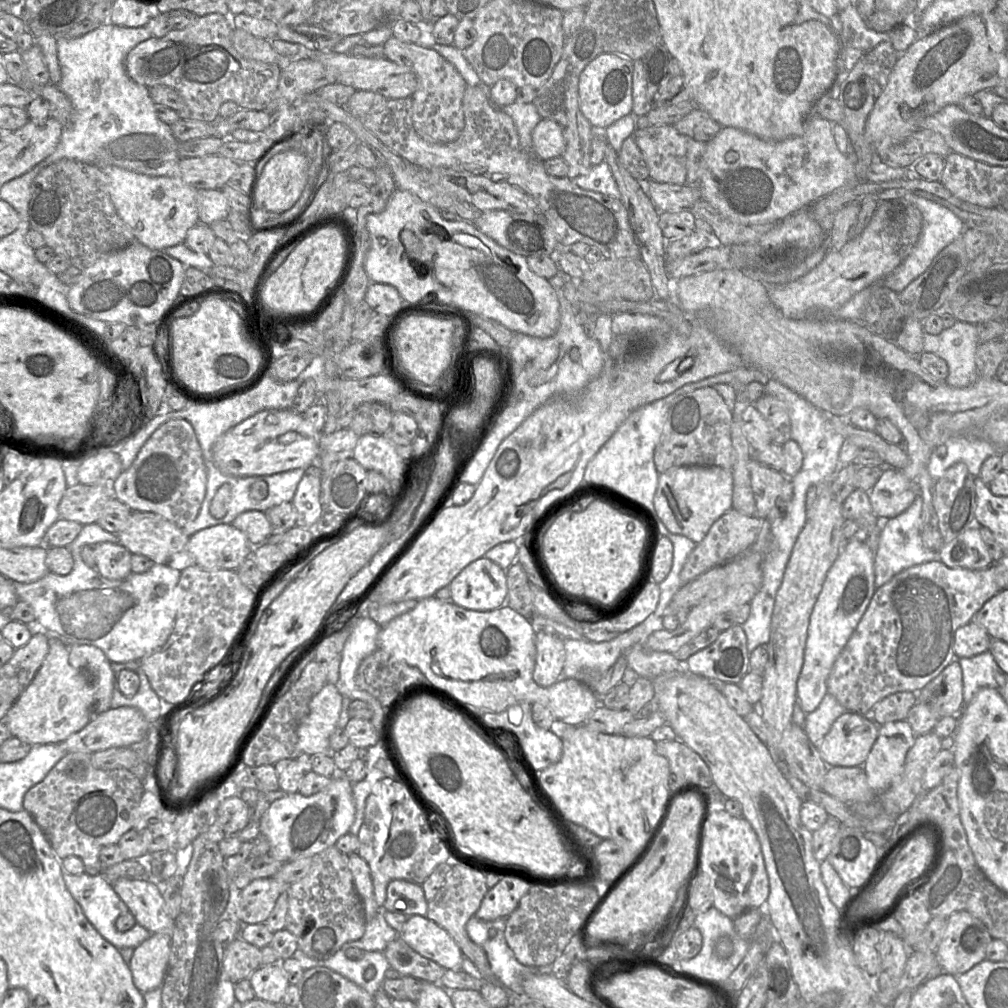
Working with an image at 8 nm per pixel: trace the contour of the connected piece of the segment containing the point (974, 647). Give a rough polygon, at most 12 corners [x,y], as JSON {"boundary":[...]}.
{"boundary":[[974,622],[954,635],[956,658],[988,651],[991,637]]}

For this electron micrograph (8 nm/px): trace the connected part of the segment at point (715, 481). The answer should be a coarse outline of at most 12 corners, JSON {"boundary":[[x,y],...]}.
{"boundary":[[731,470],[659,474],[654,508],[698,544],[732,509]]}

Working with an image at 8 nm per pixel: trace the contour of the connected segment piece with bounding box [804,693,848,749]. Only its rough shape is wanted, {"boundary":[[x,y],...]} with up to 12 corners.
{"boundary":[[827,693],[806,714],[804,731],[817,749],[848,710]]}

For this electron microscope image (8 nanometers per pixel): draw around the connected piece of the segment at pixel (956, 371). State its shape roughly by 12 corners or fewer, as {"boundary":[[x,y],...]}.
{"boundary":[[956,321],[923,333],[924,352],[948,366],[946,384],[966,388],[979,377],[977,326]]}

